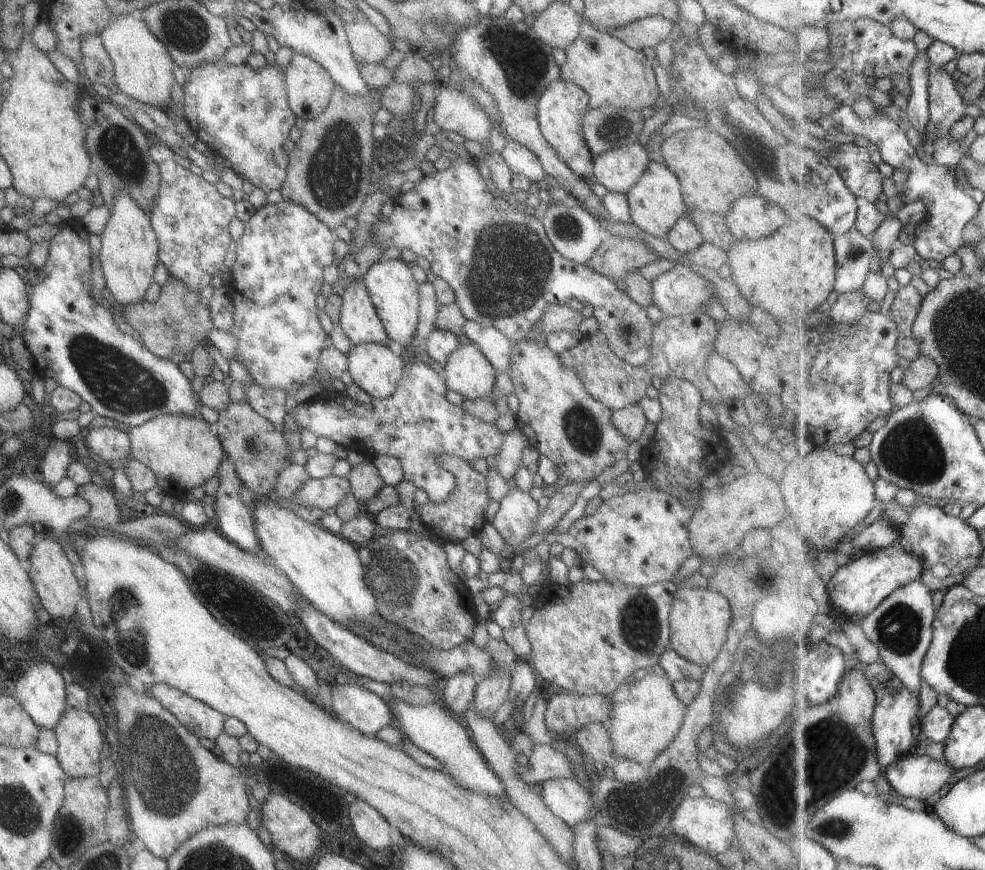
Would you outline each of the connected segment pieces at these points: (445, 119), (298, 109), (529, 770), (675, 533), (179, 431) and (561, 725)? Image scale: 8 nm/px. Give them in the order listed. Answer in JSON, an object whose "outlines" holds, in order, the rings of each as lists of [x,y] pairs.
{"outlines":[[[[439,84],[431,114],[431,129],[439,132],[453,132],[464,141],[480,145],[488,142],[490,124],[485,112],[471,100],[455,90],[447,90]]],[[[293,53],[283,73],[288,108],[297,118],[307,121],[329,103],[334,84],[327,72],[309,56]]],[[[537,743],[531,746],[527,766],[515,765],[515,772],[521,780],[525,780],[525,784],[536,787],[547,780],[575,776],[569,758],[565,758],[563,752],[554,750],[549,745]]],[[[655,489],[632,490],[607,500],[601,500],[596,510],[577,518],[563,534],[551,534],[549,542],[571,548],[581,558],[582,567],[589,565],[605,582],[621,582],[625,586],[645,587],[662,581],[671,581],[681,564],[691,555],[688,522],[692,511],[675,497]]],[[[161,414],[143,424],[128,427],[125,434],[129,440],[128,458],[137,460],[151,470],[159,488],[187,491],[202,487],[217,472],[223,460],[223,448],[217,439],[213,425],[199,416]]],[[[557,692],[549,696],[543,712],[546,731],[555,739],[566,740],[563,736],[575,734],[581,726],[589,722],[602,725],[611,708],[610,695],[576,695]]]]}

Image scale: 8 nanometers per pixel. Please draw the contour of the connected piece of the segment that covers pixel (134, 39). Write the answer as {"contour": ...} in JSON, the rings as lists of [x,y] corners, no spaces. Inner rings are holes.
{"contour":[[[131,14],[114,17],[110,24],[99,32],[98,38],[112,63],[112,83],[119,88],[119,93],[169,113],[169,87],[174,82],[174,63],[165,46],[149,32],[145,22]]]}

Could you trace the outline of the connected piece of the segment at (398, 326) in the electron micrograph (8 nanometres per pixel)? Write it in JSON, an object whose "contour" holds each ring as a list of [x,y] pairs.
{"contour":[[[400,259],[375,261],[367,268],[361,279],[377,320],[381,322],[389,342],[393,341],[401,347],[412,345],[413,332],[418,320],[418,285],[410,274],[410,267],[410,264]]]}

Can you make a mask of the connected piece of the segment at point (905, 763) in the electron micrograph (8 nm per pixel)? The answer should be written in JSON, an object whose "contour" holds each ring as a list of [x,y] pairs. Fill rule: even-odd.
{"contour":[[[921,752],[901,758],[897,764],[889,766],[886,771],[883,771],[888,784],[901,797],[913,798],[925,802],[930,796],[940,791],[947,792],[947,788],[953,788],[961,779],[955,776],[955,768],[945,762],[937,762],[933,758],[929,758],[927,754],[923,755]]]}

